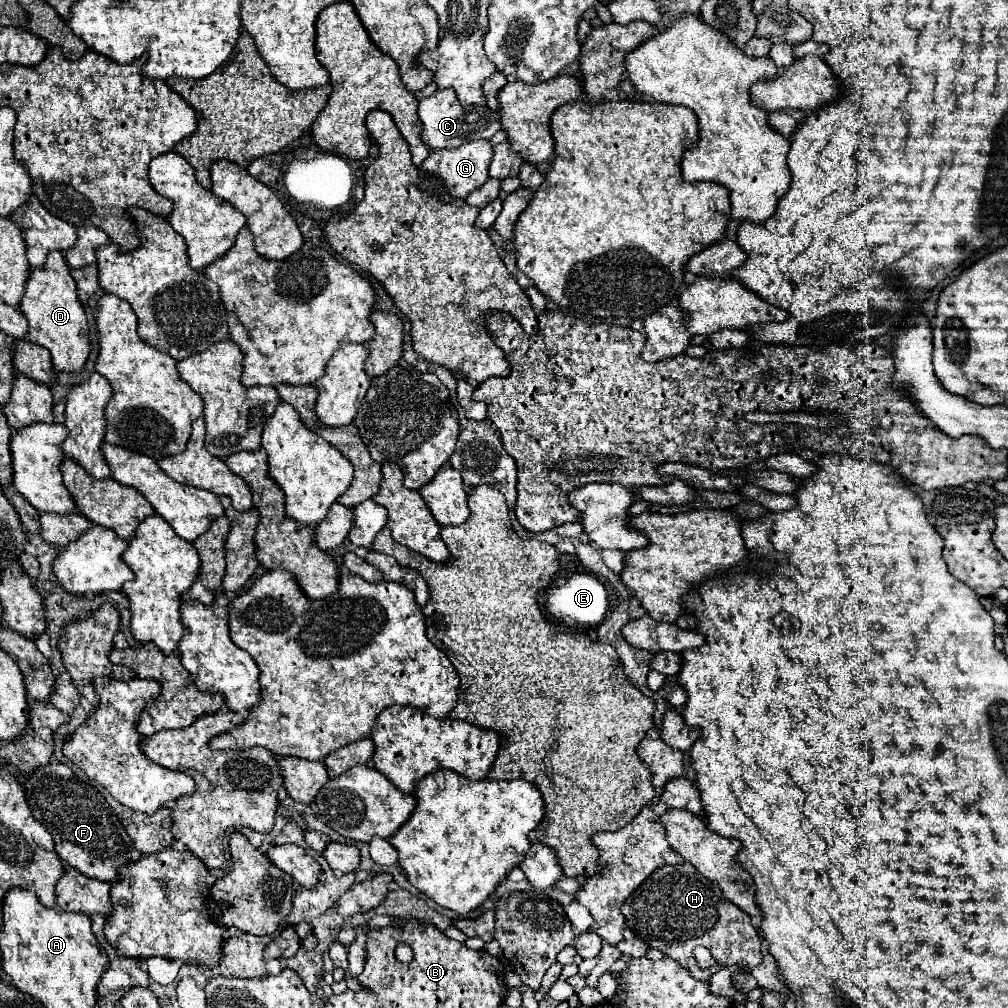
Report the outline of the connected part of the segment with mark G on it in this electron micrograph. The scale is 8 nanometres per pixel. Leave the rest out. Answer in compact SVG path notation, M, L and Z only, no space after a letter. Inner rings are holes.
M474 140L474 142L462 144L460 148L454 148L454 150L434 150L434 152L430 152L430 156L420 166L420 172L422 172L422 178L430 178L430 176L440 178L444 182L446 192L452 198L466 198L472 190L480 188L488 180L488 166L490 166L492 156L494 156L494 150L492 150L490 142Z

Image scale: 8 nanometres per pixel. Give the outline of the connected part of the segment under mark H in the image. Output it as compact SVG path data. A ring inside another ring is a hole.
M688 862L678 866L664 864L662 868L654 870L630 894L620 912L624 914L628 928L640 940L682 964L682 968L686 968L696 980L710 980L712 974L728 966L742 966L752 970L762 962L760 938L750 924L750 916L726 900L722 890L700 876L698 870ZM696 946L706 946L718 964L714 964L710 970L700 970L692 956Z

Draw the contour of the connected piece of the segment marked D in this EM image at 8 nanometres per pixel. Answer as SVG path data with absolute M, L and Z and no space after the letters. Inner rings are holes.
M50 252L42 268L30 268L26 280L26 292L20 304L22 314L28 320L28 340L46 348L52 356L52 366L58 372L80 372L88 360L88 320L76 294L76 282L70 276L70 268L62 252Z

